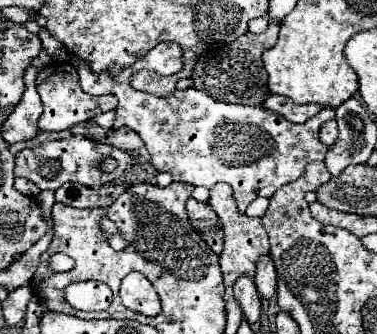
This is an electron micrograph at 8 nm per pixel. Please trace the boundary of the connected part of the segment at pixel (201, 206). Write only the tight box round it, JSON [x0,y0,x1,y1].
[188,199,222,253]

